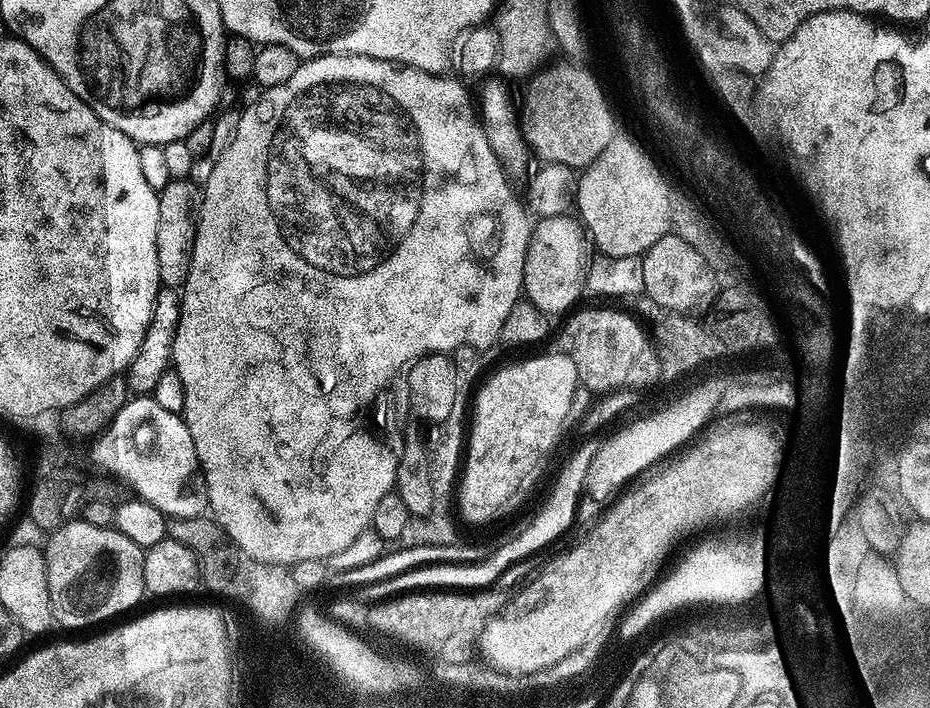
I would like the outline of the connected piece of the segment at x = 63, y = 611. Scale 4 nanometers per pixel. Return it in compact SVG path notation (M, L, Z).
M72 518L47 540L48 545L43 545L42 551L52 615L57 625L88 628L130 611L140 599L145 599L145 549L130 542L130 538L116 531L115 527L103 528L83 518Z

